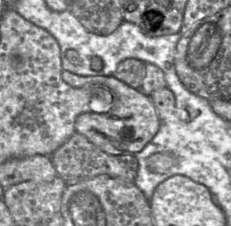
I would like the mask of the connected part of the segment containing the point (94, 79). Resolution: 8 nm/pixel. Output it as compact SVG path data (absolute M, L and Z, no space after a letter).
M63 69L62 79L70 86L82 88L92 85L104 85L114 93L113 106L107 112L91 110L80 114L75 121L75 130L86 136L101 150L112 155L137 154L156 135L162 120L157 114L150 97L138 88L132 88L110 76L80 76Z

